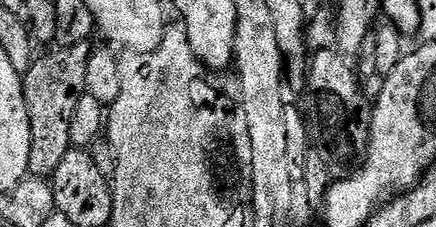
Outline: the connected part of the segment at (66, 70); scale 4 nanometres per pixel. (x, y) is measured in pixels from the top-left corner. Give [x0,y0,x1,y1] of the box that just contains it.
[22,41,93,179]

